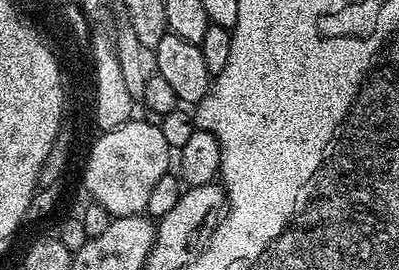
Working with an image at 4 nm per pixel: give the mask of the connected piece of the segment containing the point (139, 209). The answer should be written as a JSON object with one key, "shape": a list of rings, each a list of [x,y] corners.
{"shape":[[[129,121],[111,129],[106,139],[96,141],[89,148],[90,156],[86,159],[86,187],[91,191],[93,202],[98,203],[112,217],[128,218],[129,215],[141,215],[146,211],[148,197],[152,197],[152,189],[171,170],[170,154],[172,148],[164,139],[164,133],[157,122],[135,123]]]}

